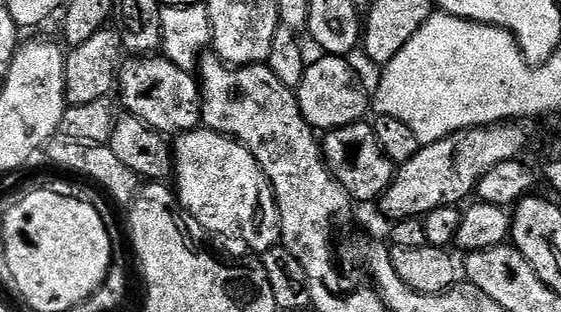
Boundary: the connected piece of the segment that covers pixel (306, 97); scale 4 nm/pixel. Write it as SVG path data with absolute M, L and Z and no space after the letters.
M328 54L319 57L321 59L313 61L306 67L303 82L296 89L297 101L300 103L300 112L304 120L317 132L333 131L345 125L360 123L371 108L371 98L366 94L364 88L359 84L359 80L349 64L346 57L330 56Z

